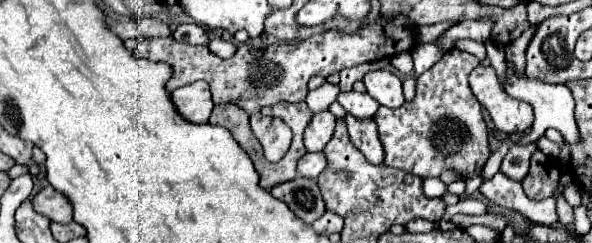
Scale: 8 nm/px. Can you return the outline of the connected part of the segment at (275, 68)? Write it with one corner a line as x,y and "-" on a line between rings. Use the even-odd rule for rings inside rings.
380,17
376,25
364,27
356,35
338,35
334,31
328,31
324,35
316,35
306,41
298,41
290,45
266,45
266,47
240,45
236,55
232,55
230,59
220,59
206,45
194,47
188,43
180,43
172,37
144,39
138,43
138,47
132,53
136,57
144,57
150,61
166,61
174,67
174,75
166,85
168,91
174,91
178,87
204,79
210,83
212,99
216,105
220,103
240,105
250,115
252,133
264,147
266,159
276,163
290,149
290,143
286,143
286,131
290,131
290,127
278,117
262,115
260,109
268,103
278,103
278,101
290,101
290,103
304,101
308,93
306,83
312,75
328,77
332,73
340,73
346,67
370,63
382,57
392,57
394,53
410,49
412,43
396,43
396,29
404,29
404,27
408,27
404,19

